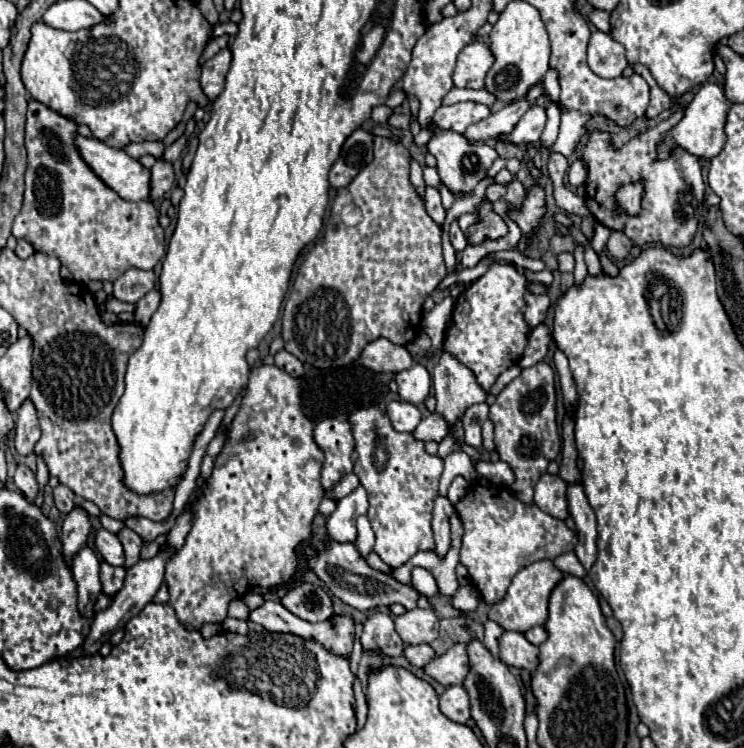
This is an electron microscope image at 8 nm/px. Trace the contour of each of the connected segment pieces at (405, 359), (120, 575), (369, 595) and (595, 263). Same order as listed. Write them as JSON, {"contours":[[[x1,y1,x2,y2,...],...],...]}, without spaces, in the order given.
{"contours":[[[378,338,364,348,364,352,360,356,360,364,366,366,368,370,374,370,374,372,396,374,396,372,412,368,414,360,404,346,392,344,386,338]],[[110,564,100,566,100,580,102,580,102,592,106,596,114,596,122,584,124,584,124,576,126,576,126,568,114,568]],[[330,542,320,552,312,552,310,548,306,548,304,556,308,560,308,566,328,586,328,590,336,598,340,598,344,604,348,604,356,610,372,610,372,608,380,608,380,606,390,606,394,602,402,604,406,610,416,608,416,602,417,606,422,609,431,609,432,607,428,598,423,595,420,596,412,584,402,584,396,578,392,578,390,574,384,574,384,572,370,568,354,544]],[[588,246,586,252,584,252,584,260,586,260,586,266,588,266,588,274,590,276,600,276,602,274,602,268,600,268,600,260,598,256,594,254,594,250]]]}

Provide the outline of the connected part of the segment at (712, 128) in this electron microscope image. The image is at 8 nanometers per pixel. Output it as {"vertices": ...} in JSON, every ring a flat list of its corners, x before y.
{"vertices":[[706,82,700,86,700,90,694,94,692,102,686,106,682,120,672,126,666,136,662,138,662,142,658,144,658,160,664,160,668,156,672,156,672,152,676,148,682,148,694,156,698,156,700,160,712,160,714,156,718,156,724,148,724,124,726,124,726,114,728,114,728,102,724,100,724,92,720,86,716,86,714,82]]}

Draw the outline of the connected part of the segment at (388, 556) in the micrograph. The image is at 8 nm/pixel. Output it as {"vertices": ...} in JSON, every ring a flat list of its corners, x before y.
{"vertices":[[370,406,362,408,350,414,352,432,356,438,356,462,354,462,354,474,360,478,360,484,368,490,368,520,372,524,372,530,376,534,374,552,388,564,388,566,402,566,406,560,410,560,420,550,432,550,432,504,438,496,438,480,444,470,444,460,440,456,430,456,424,450,424,442,416,440,412,434,400,434,392,428,388,416]]}

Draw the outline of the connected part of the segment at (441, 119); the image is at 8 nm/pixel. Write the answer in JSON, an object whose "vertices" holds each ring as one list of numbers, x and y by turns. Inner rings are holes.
{"vertices":[[460,102,452,106,440,106,434,114,434,122,438,128,466,132,468,126,476,124,480,118,486,118,488,114,488,106,482,106,478,102]]}

